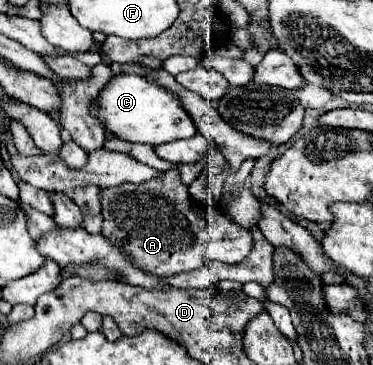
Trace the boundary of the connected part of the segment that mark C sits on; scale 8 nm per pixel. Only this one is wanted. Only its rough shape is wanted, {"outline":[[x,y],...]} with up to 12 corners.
{"outline":[[118,74],[90,114],[108,134],[158,146],[192,138],[178,98]]}

